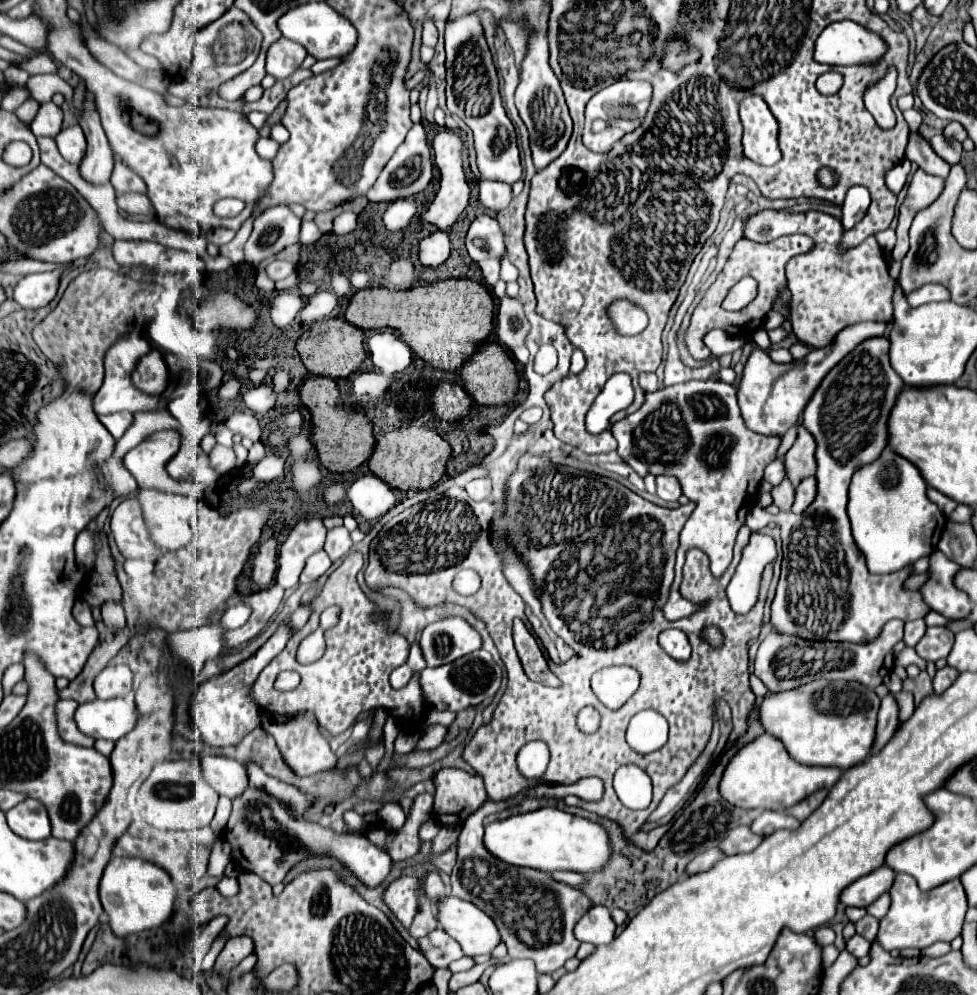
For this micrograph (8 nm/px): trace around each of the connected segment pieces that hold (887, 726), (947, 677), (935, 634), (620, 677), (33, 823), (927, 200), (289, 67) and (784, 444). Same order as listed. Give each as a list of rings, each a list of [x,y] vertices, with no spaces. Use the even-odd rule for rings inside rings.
[[[894,694],[884,696],[882,704],[880,704],[880,712],[878,712],[878,736],[876,736],[874,752],[892,738],[892,734],[898,726],[898,712],[900,712],[900,706],[898,706]]]
[[[944,666],[944,668],[936,670],[936,676],[934,676],[934,680],[932,680],[934,692],[936,692],[936,694],[944,692],[948,686],[952,686],[952,682],[956,680],[956,676],[958,676],[958,670],[956,670],[956,668],[950,668],[950,666]]]
[[[944,626],[926,628],[924,638],[916,644],[916,652],[924,660],[936,662],[938,658],[946,658],[954,644],[954,634]]]
[[[608,666],[592,676],[594,694],[610,710],[618,710],[628,700],[628,696],[636,692],[638,684],[640,672],[632,666]]]
[[[28,798],[22,804],[8,810],[6,820],[12,832],[26,840],[44,840],[52,832],[48,810],[34,798]]]
[[[916,170],[916,174],[912,176],[912,182],[908,186],[908,194],[898,212],[898,228],[896,228],[898,242],[892,250],[894,260],[902,260],[908,252],[908,230],[912,226],[916,212],[922,208],[928,208],[940,196],[942,190],[944,190],[944,180]]]
[[[280,38],[278,42],[274,42],[268,48],[266,72],[270,76],[274,76],[276,80],[284,80],[284,78],[292,76],[292,72],[296,68],[300,68],[300,64],[306,58],[306,54],[308,52],[300,44],[290,42],[288,38]]]
[[[790,428],[790,430],[782,436],[782,442],[780,442],[778,450],[776,450],[776,458],[782,458],[782,456],[786,454],[786,450],[794,444],[794,440],[796,440],[796,428]]]

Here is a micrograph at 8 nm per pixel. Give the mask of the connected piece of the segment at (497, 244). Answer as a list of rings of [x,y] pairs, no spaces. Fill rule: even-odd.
[[[480,214],[472,220],[466,234],[466,250],[474,262],[484,258],[500,258],[506,252],[500,226],[490,214]]]

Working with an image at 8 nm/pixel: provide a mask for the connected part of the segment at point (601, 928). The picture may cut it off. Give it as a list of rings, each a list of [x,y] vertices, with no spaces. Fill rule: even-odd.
[[[604,906],[590,908],[574,928],[574,934],[580,942],[590,942],[594,946],[608,944],[614,938],[616,924],[610,918],[610,910]]]

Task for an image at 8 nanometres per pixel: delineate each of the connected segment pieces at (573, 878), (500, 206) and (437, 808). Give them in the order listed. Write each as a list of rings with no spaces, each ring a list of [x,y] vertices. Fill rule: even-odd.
[[[556,871],[551,873],[551,876],[554,880],[558,880],[559,882],[568,884],[572,887],[582,885],[586,880],[586,877],[583,874],[570,871]]]
[[[480,180],[480,202],[488,210],[500,212],[510,204],[510,200],[512,200],[510,184],[496,180]]]
[[[442,768],[434,776],[434,813],[444,826],[462,826],[488,800],[484,780],[458,768]]]

